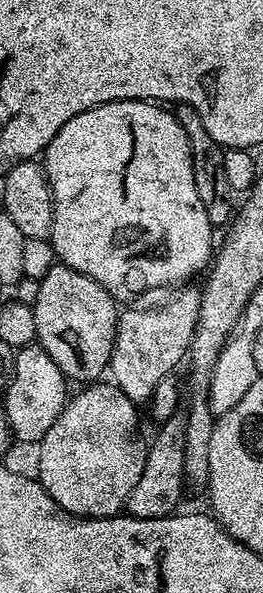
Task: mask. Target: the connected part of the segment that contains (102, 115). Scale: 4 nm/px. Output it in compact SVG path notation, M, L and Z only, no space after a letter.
M111 101L82 111L82 115L74 115L74 119L70 119L66 127L62 127L58 135L54 135L54 139L50 139L42 154L42 168L48 176L48 186L52 188L54 223L50 240L59 264L69 265L74 271L94 279L94 283L102 286L110 296L116 298L117 302L128 303L124 301L146 292L147 289L160 289L163 285L183 286L191 282L188 280L195 273L203 274L209 268L214 257L214 241L212 245L214 226L210 223L210 219L206 219L202 199L198 199L198 187L194 187L194 163L190 155L190 139L186 131L182 131L171 108L151 101Z

